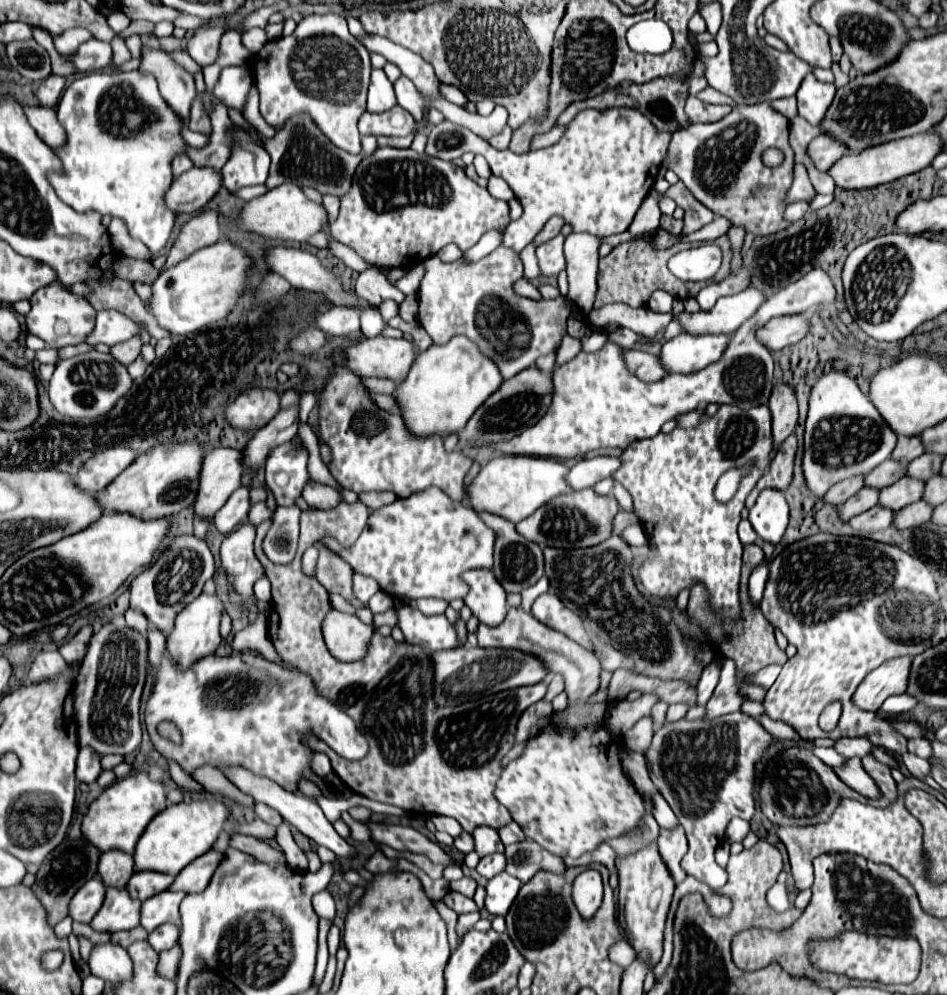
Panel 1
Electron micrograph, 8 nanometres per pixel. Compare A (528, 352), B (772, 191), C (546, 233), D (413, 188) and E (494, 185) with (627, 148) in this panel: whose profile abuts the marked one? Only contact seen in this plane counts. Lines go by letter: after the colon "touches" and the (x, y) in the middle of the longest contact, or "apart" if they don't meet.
A: touches (510, 248)
B: touches (669, 143)
C: touches (546, 222)
D: touches (439, 158)
E: touches (506, 182)

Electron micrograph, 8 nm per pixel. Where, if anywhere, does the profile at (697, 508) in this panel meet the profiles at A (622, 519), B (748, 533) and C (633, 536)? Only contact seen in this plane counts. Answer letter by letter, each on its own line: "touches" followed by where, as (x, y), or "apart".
A: touches (637, 515)
B: touches (738, 535)
C: touches (645, 531)

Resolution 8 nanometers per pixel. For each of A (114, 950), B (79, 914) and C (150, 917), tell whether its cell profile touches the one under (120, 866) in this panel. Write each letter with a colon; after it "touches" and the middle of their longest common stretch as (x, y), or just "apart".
A: apart
B: touches (101, 881)
C: apart

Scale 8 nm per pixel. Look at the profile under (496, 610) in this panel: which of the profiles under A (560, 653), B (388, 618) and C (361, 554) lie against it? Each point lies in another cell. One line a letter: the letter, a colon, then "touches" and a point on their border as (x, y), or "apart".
A: touches (497, 624)
B: apart
C: touches (467, 583)

